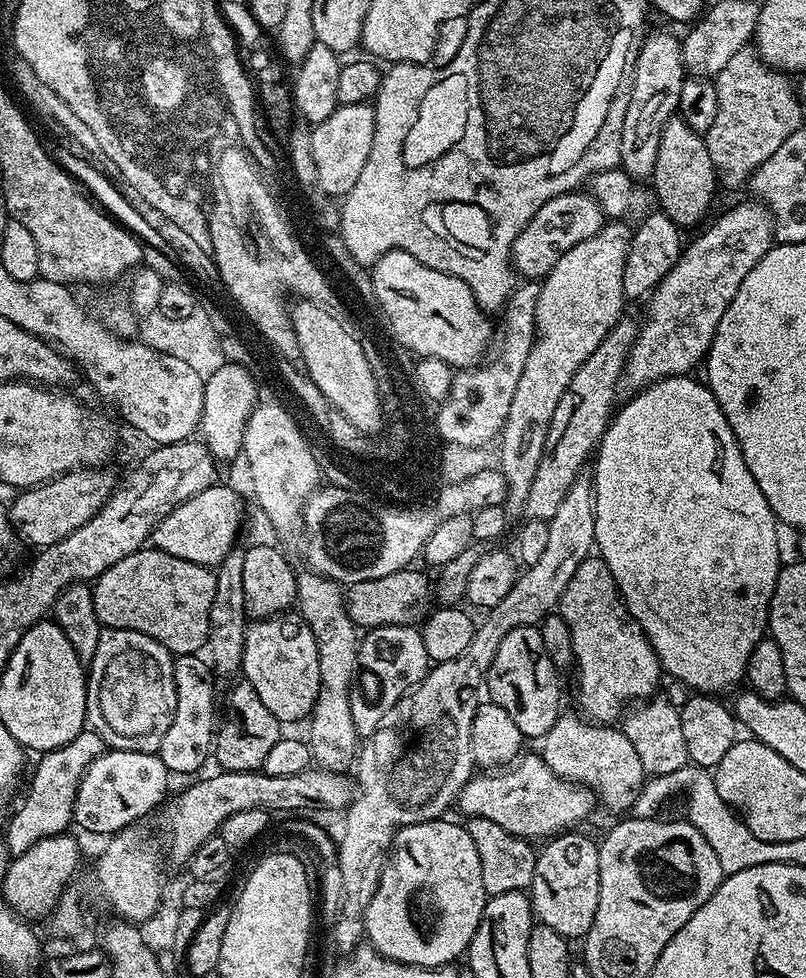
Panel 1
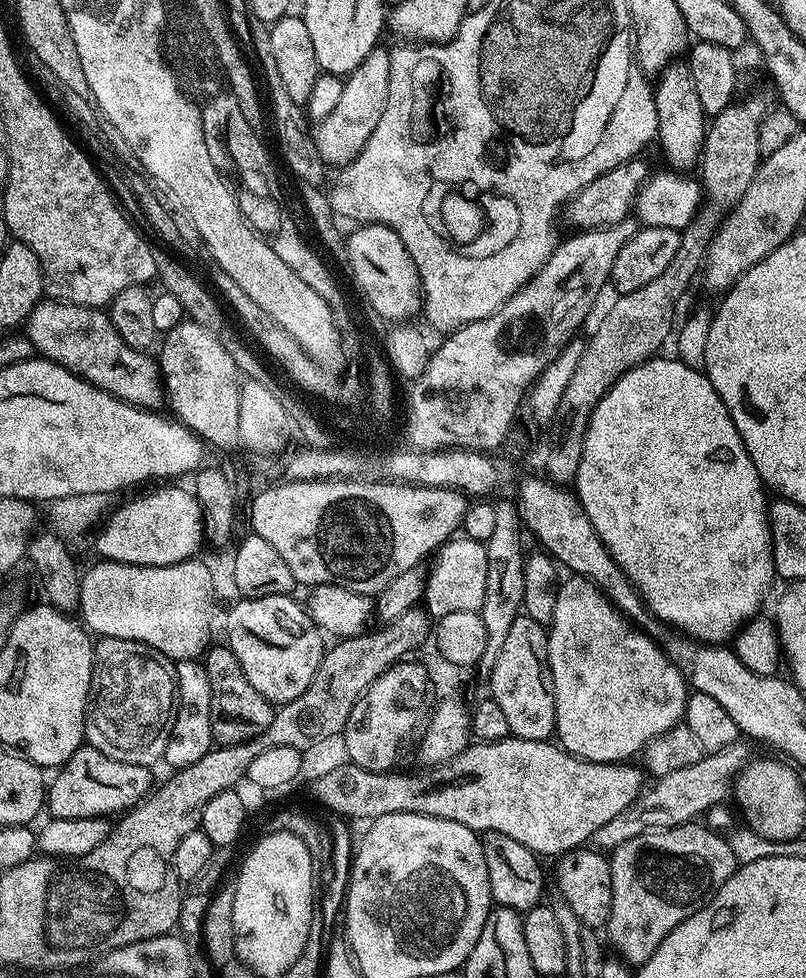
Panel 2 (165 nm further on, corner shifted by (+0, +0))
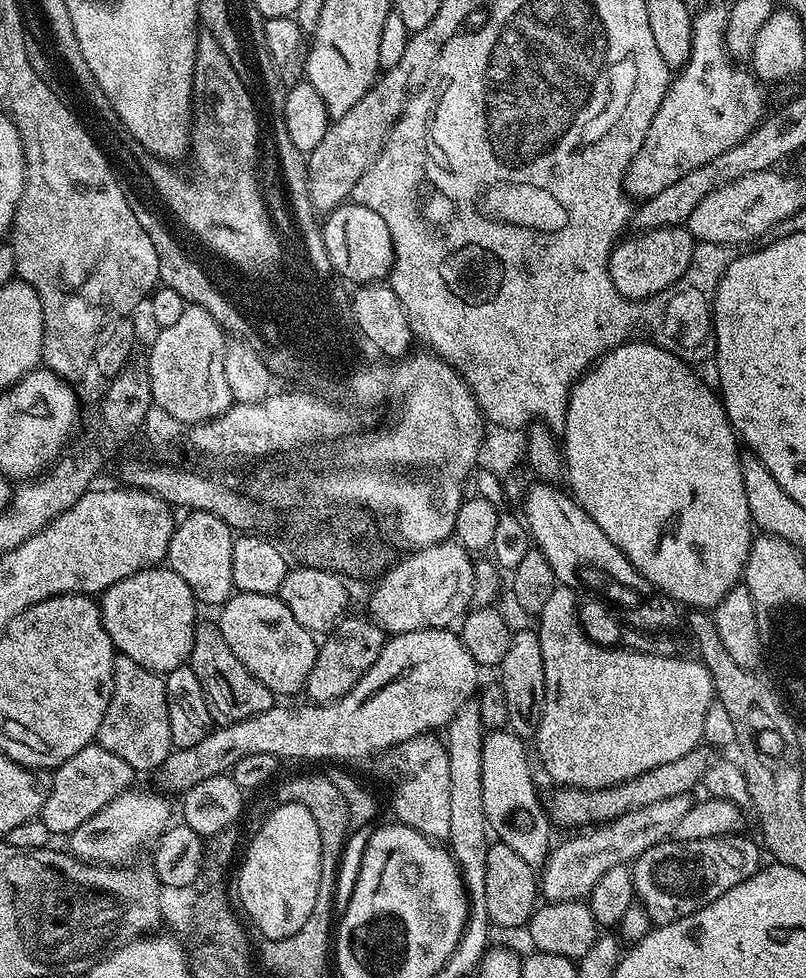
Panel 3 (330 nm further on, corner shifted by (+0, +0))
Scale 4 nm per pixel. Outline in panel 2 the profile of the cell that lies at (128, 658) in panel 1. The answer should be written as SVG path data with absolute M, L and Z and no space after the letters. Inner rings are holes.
M109 636L95 641L92 653L92 694L88 701L88 713L84 715L84 738L91 747L102 750L118 762L155 765L163 761L166 742L176 721L176 664L158 650L142 642L130 642L126 638Z

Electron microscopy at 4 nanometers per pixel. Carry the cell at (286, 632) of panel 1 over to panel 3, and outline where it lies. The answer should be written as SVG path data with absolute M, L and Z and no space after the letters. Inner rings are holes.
M236 592L223 604L219 612L218 623L222 630L222 638L226 638L230 650L234 650L242 666L246 666L246 670L250 670L250 674L254 674L258 682L266 685L277 697L292 696L296 691L299 693L303 689L304 683L308 681L310 670L314 666L318 640L313 633L306 630L306 626L302 626L302 622L298 622L298 618L294 618L294 614L290 614L290 610L286 610L279 595Z

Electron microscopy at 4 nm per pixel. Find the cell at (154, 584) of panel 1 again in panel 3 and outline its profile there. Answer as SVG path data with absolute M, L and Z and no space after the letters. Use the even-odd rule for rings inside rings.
M157 566L130 574L130 578L122 578L122 582L107 588L98 603L106 634L110 634L119 655L134 658L138 666L161 674L189 663L198 623L198 601L190 586L172 568Z

